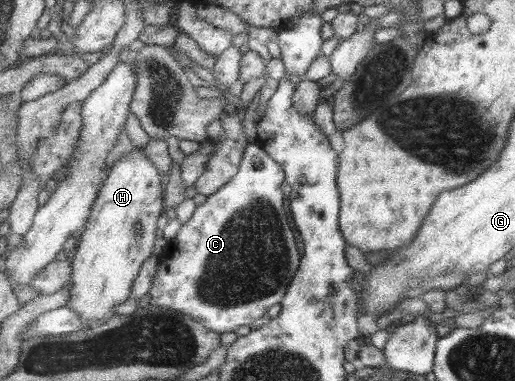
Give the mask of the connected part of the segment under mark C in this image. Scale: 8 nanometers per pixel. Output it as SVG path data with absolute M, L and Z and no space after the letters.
M255 140L251 142L244 151L242 166L235 178L230 183L227 183L227 186L221 188L217 194L209 196L201 206L196 207L190 220L181 225L178 235L169 242L165 251L160 252L161 259L159 259L156 278L152 281L152 288L150 289L149 306L157 310L167 310L192 316L197 324L201 323L207 329L220 334L237 331L243 325L251 325L253 321L265 317L269 307L281 304L302 262L302 248L300 248L299 236L293 220L289 219L289 213L285 209L285 193L281 191L283 181L286 182L283 167L275 162L275 159L270 156L270 152L260 143Z

